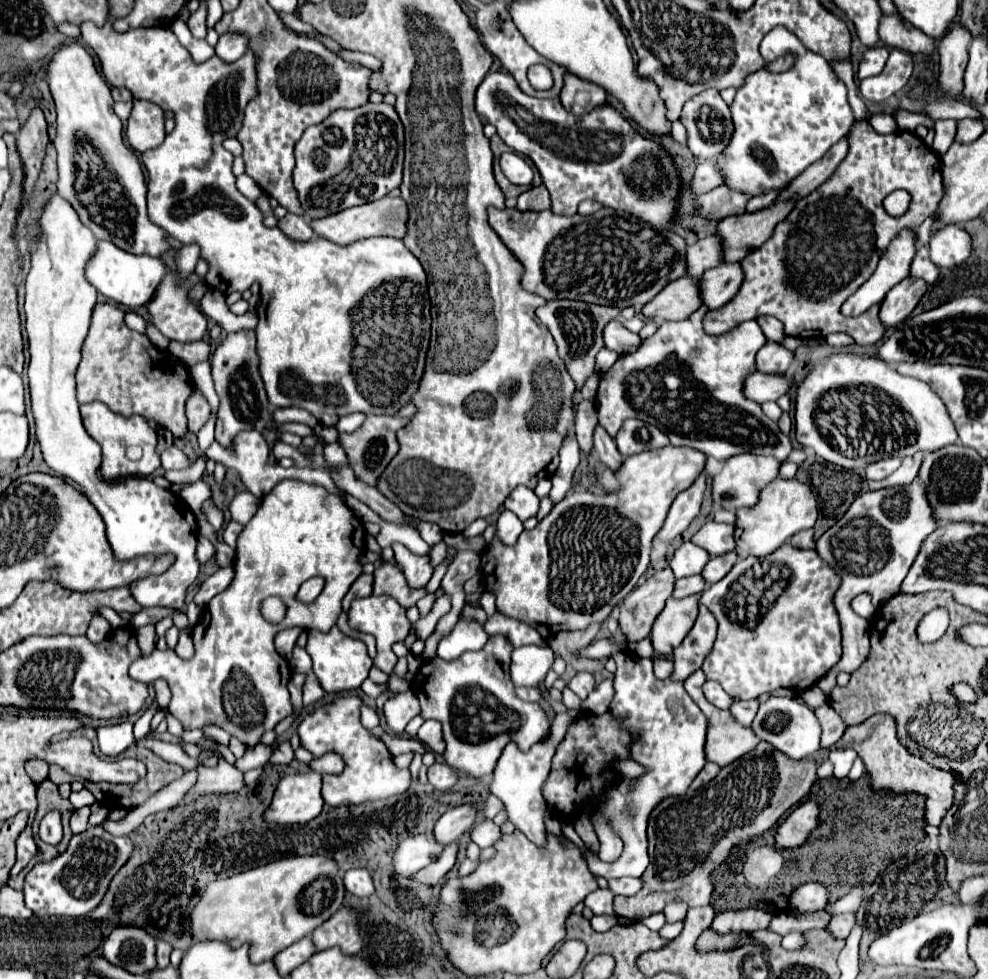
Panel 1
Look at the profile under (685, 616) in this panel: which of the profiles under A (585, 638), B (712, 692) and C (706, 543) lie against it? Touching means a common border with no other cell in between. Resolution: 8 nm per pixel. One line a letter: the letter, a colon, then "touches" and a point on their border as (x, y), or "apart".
A: apart
B: apart
C: apart

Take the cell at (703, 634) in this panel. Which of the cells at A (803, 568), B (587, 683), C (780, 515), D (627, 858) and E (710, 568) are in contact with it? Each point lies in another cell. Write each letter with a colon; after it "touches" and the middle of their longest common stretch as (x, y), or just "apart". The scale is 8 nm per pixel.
A: touches (716, 632)
B: apart
C: apart
D: touches (675, 680)
E: apart

